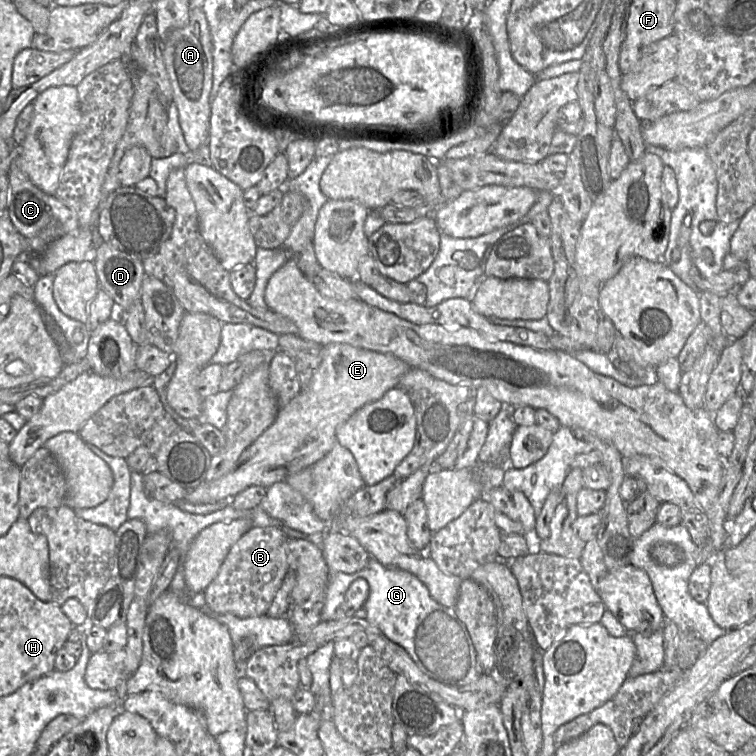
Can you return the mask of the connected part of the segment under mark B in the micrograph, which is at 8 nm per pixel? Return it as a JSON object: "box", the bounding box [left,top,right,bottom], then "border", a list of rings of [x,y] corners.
{"box":[204,527,289,618],"border":[[[252,527],[229,550],[217,576],[204,591],[208,607],[239,618],[266,615],[289,570],[286,543],[288,536],[279,527]]]}

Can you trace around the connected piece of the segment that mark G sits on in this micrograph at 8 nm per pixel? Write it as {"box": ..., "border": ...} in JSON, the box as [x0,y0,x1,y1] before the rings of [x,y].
{"box":[321,557,483,686],"border":[[[373,557],[365,568],[353,574],[329,571],[321,621],[334,620],[335,612],[344,601],[346,591],[357,578],[364,578],[369,584],[369,596],[363,606],[367,611],[365,619],[379,628],[388,639],[403,647],[427,676],[447,685],[464,686],[474,682],[483,674],[471,636],[465,624],[457,617],[454,607],[445,607],[436,602],[430,596],[425,584],[415,575],[397,568],[386,567]]]}

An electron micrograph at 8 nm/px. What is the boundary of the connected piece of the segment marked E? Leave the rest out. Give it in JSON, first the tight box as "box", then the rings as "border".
{"box":[184,343,409,504],"border":[[[344,343],[322,346],[322,360],[309,385],[279,410],[274,422],[242,452],[229,473],[215,481],[204,480],[196,488],[188,490],[184,499],[194,504],[223,502],[250,486],[263,486],[267,489],[312,466],[332,449],[336,442],[337,428],[358,409],[379,400],[390,389],[397,387],[401,377],[409,369],[408,364],[391,354],[373,352]]]}

